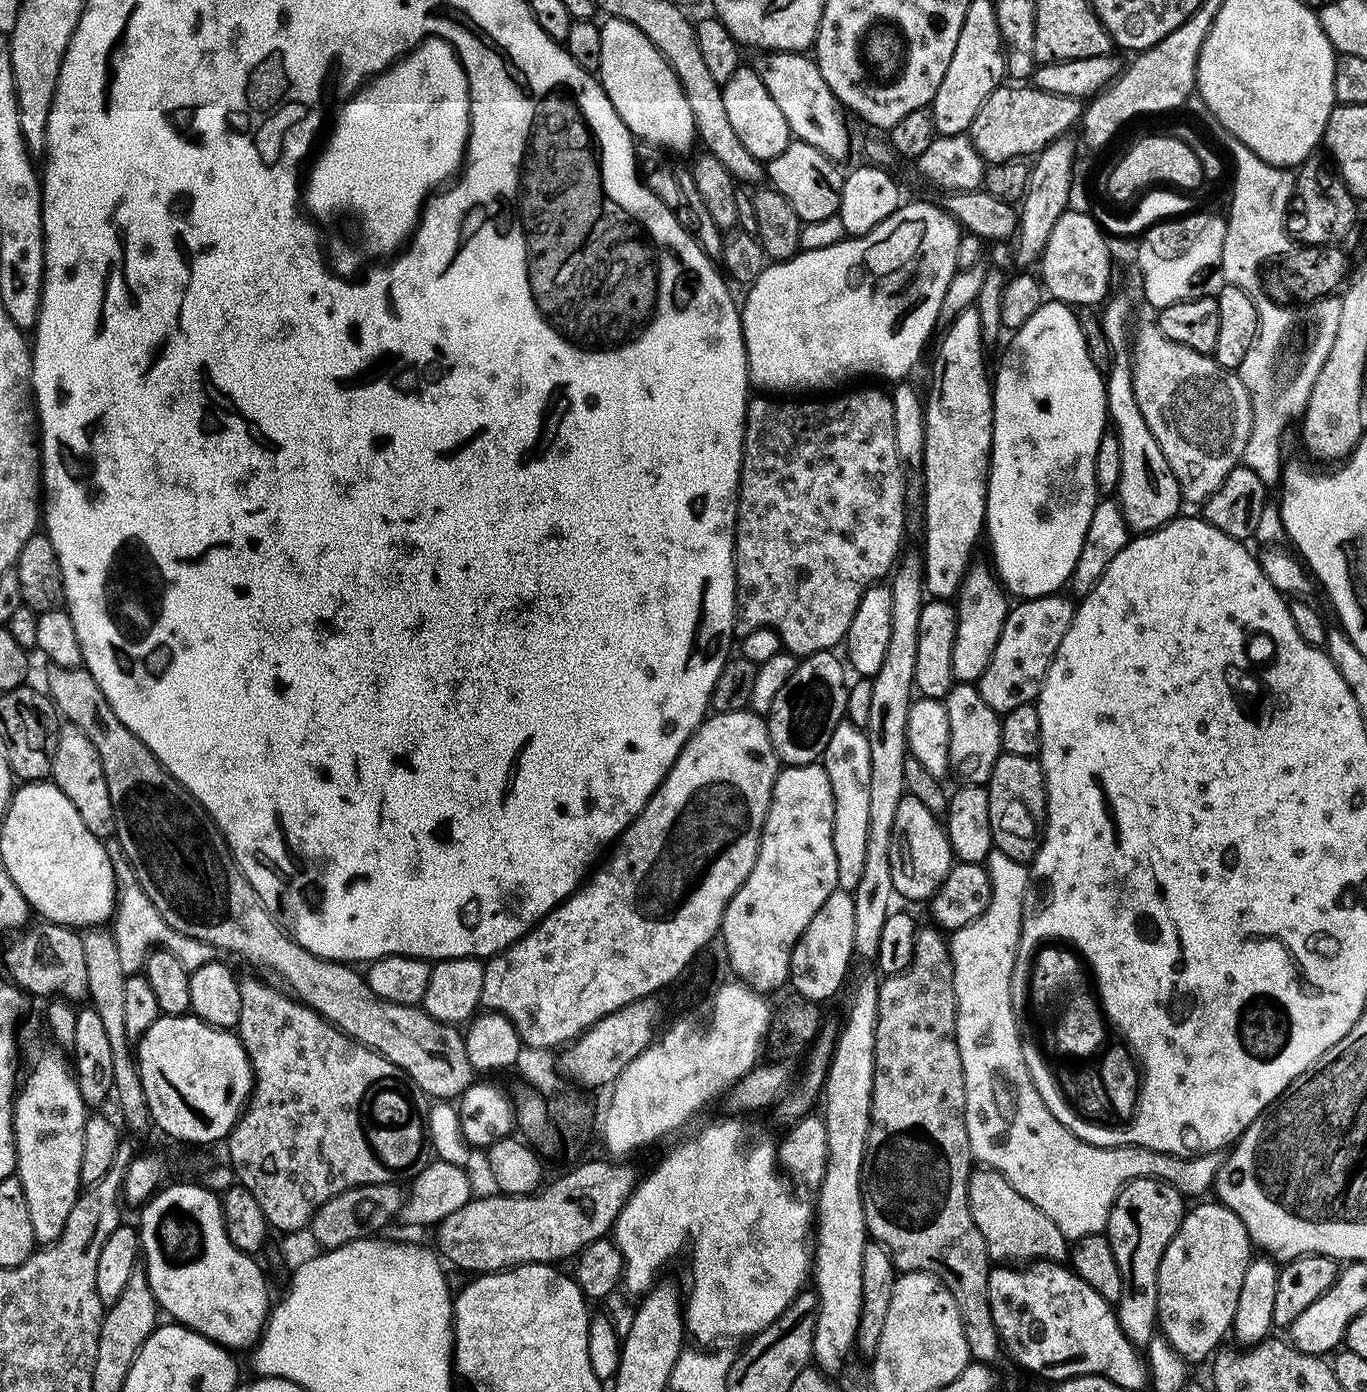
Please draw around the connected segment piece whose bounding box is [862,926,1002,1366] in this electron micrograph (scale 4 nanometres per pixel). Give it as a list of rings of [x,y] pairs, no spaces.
[[[935,926],[917,927],[916,941],[914,942],[914,954],[909,964],[901,972],[891,973],[879,985],[878,1014],[876,1015],[876,1061],[874,1062],[874,1082],[872,1083],[872,1121],[868,1124],[868,1144],[864,1147],[864,1179],[862,1181],[862,1194],[864,1195],[864,1226],[868,1229],[868,1235],[875,1243],[884,1245],[892,1255],[892,1261],[896,1263],[901,1273],[929,1272],[931,1276],[937,1276],[950,1290],[954,1302],[958,1306],[958,1314],[962,1318],[962,1326],[966,1334],[966,1346],[969,1357],[973,1361],[980,1361],[989,1366],[995,1365],[995,1360],[1002,1356],[1002,1341],[998,1330],[994,1326],[994,1314],[990,1310],[990,1298],[988,1297],[988,1273],[990,1261],[988,1259],[988,1247],[974,1226],[974,1218],[970,1214],[970,1202],[968,1201],[968,1180],[974,1171],[974,1157],[972,1147],[968,1141],[966,1130],[966,1118],[964,1107],[966,1106],[966,1082],[962,1070],[962,1058],[958,1054],[956,1045],[956,995],[954,994],[954,966],[952,965],[952,953],[949,941],[945,933]]]

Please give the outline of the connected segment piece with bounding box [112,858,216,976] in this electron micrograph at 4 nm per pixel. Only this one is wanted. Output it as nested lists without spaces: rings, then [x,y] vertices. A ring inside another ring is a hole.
[[[117,859],[115,866],[117,908],[113,913],[112,933],[115,938],[115,945],[118,946],[118,955],[125,976],[137,975],[143,969],[144,960],[148,953],[158,947],[173,953],[190,974],[215,959],[216,950],[211,944],[202,942],[201,939],[192,939],[188,935],[174,930],[162,918],[162,914],[158,913],[157,907],[142,890],[129,860]]]

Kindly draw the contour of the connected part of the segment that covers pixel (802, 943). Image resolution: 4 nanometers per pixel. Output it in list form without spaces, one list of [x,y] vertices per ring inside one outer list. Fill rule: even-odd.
[[[842,723],[838,730],[830,737],[830,746],[826,746],[822,757],[822,763],[826,774],[830,778],[830,790],[834,794],[834,854],[838,858],[838,882],[837,890],[822,902],[818,914],[810,918],[810,926],[798,938],[798,942],[792,951],[790,958],[790,970],[788,979],[794,992],[806,999],[817,1002],[825,1002],[844,984],[848,976],[848,967],[854,959],[853,948],[855,946],[854,936],[854,896],[851,891],[858,886],[862,878],[862,870],[866,867],[866,844],[870,834],[870,742],[865,729],[859,728],[857,724]]]

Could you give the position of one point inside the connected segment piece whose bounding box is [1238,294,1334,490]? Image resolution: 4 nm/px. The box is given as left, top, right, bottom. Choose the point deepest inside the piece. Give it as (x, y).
(1260, 371)

